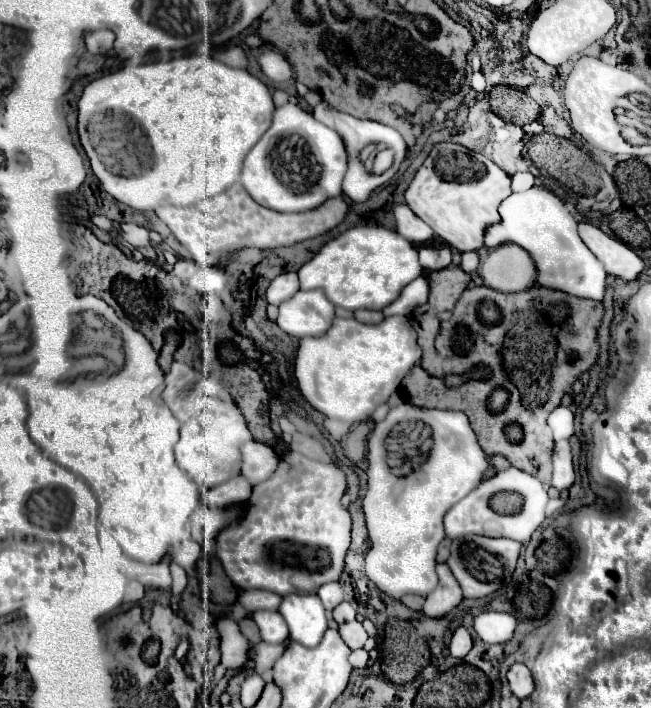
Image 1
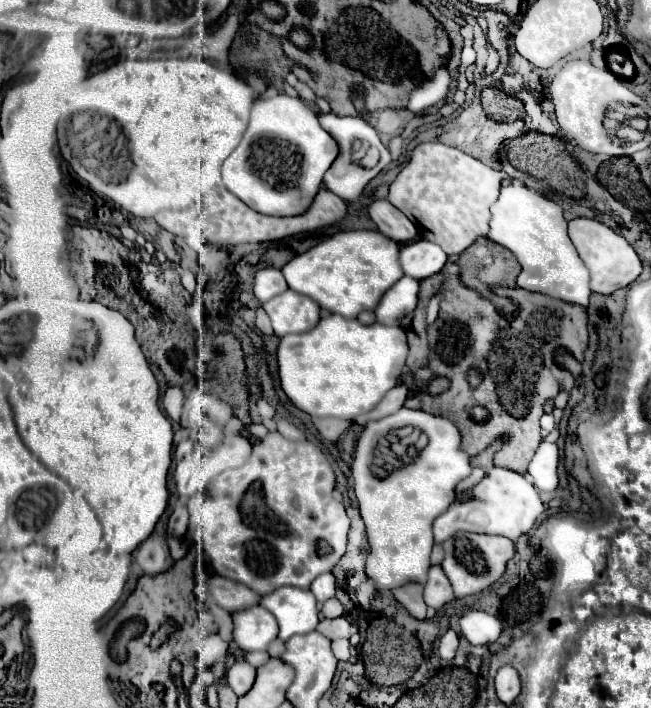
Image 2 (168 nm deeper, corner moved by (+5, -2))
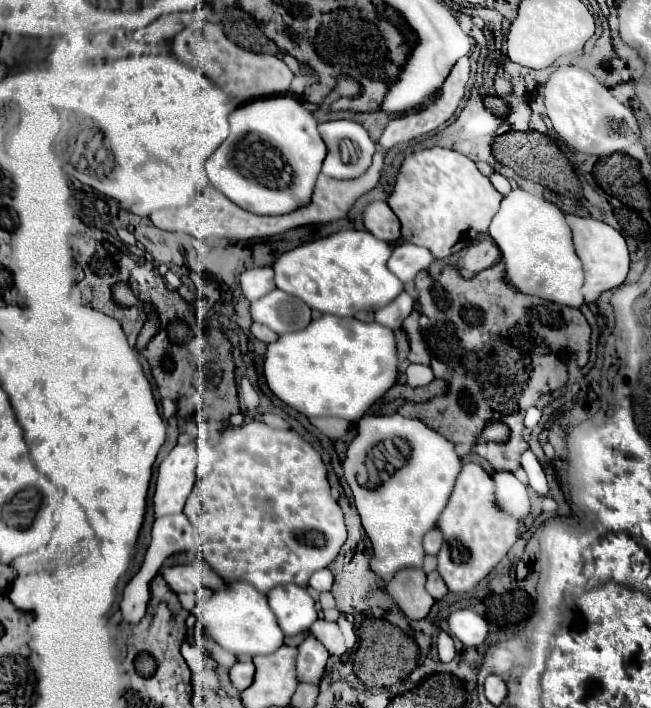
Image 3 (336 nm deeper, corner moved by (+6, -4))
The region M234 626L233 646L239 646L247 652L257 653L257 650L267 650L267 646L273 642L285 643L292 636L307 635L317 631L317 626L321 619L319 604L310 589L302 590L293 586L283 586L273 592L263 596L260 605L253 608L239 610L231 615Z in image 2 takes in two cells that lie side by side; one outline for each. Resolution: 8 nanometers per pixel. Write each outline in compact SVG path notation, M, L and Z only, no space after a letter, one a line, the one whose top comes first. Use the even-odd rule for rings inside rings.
M283 586L263 596L260 606L277 619L281 644L292 636L316 632L321 619L319 604L310 589Z
M255 605L253 608L239 610L231 615L234 626L233 646L239 646L247 652L257 653L257 650L267 650L267 646L277 642L279 626L275 616L263 606Z

